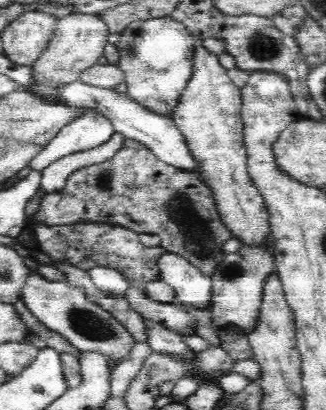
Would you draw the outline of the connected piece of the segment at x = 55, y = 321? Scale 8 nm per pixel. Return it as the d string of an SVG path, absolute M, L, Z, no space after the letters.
M34 272L23 290L22 301L42 323L68 338L80 351L98 353L114 364L134 357L139 344L135 337L108 310L88 300L82 289L50 282Z

